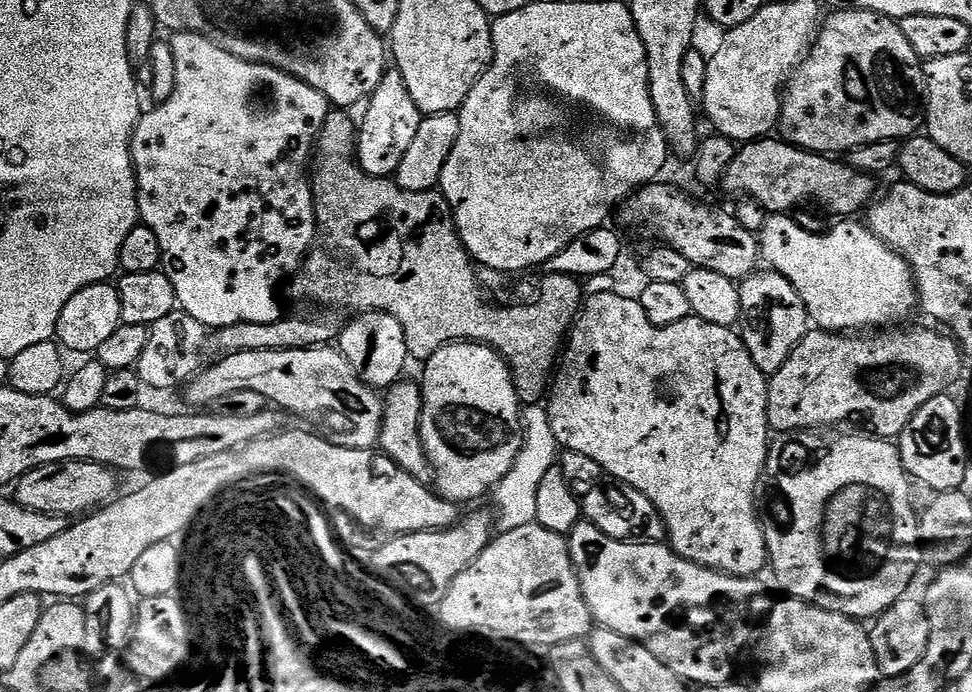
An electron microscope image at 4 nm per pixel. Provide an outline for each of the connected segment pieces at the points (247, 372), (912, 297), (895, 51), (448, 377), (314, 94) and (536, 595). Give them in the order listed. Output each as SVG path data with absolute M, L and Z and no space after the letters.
M317 346L315 348L271 348L270 350L246 350L230 352L219 357L217 364L205 367L188 381L183 389L184 400L193 404L193 409L200 410L203 406L211 406L225 394L234 394L238 390L254 390L262 394L266 402L277 404L277 409L285 408L296 416L316 416L319 412L329 412L332 416L341 416L349 424L348 432L338 436L338 443L347 448L376 448L380 443L380 427L384 402L381 393L368 384L364 384L354 374L350 362L341 354L336 346Z
M772 214L769 215L768 221L762 226L762 230L758 233L760 241L760 254L763 263L769 269L778 274L782 274L782 278L786 278L793 286L794 290L798 290L798 298L802 298L802 302L808 311L808 319L817 329L826 332L842 332L851 333L853 330L880 330L885 326L896 326L901 323L903 316L908 316L917 307L916 299L916 282L912 279L912 268L902 257L897 254L890 246L886 246L881 242L874 233L871 232L863 223L852 224L856 222L836 222L836 225L829 230L825 236L807 236L806 233L800 232L798 225L792 221L793 217L788 214Z
M836 10L831 15L832 17L829 20L827 17L823 21L822 27L804 61L796 67L796 71L788 78L787 85L782 93L780 123L778 125L779 135L796 148L804 148L807 152L819 152L821 154L847 154L852 149L858 146L866 146L870 142L882 142L883 140L900 142L909 136L917 135L926 124L924 69L920 57L914 54L910 42L906 42L905 36L902 35L899 23L893 20L891 16L883 16L877 12Z
M467 342L440 348L423 368L420 377L423 390L420 437L434 473L435 491L457 506L464 506L467 500L476 500L479 496L487 497L496 483L508 473L524 445L522 405L516 396L512 371L493 348Z
M177 32L171 37L170 43L174 50L174 67L178 70L174 94L170 94L170 98L166 98L164 104L156 104L153 107L153 112L145 111L136 123L136 129L132 135L132 166L136 169L136 197L138 198L138 206L140 207L140 219L143 227L154 230L154 234L158 238L158 246L162 246L162 254L164 255L162 270L166 274L166 278L170 278L170 286L174 286L177 305L179 305L183 312L190 314L190 318L202 322L205 329L208 330L225 328L226 326L234 326L235 324L273 324L282 315L282 308L276 305L276 287L284 279L285 283L299 269L300 265L304 263L304 258L308 255L309 248L312 247L312 241L316 238L316 207L312 205L312 185L306 173L310 168L309 160L314 152L316 137L320 135L322 126L326 122L330 111L328 99L318 90L314 90L314 86L306 86L306 82L302 82L298 78L294 78L274 66L270 66L269 64L255 64L249 60L238 58L234 54L222 50L220 45L215 44L213 40L208 40L206 37L199 36L193 32Z
M538 523L493 535L486 550L482 550L482 554L478 554L478 558L470 562L470 566L466 566L466 570L462 570L454 582L450 582L450 590L446 590L442 598L440 613L442 622L450 632L471 634L476 638L493 636L496 640L529 644L532 648L544 647L544 650L571 640L584 640L594 627L592 611L590 606L586 606L568 553L567 539Z

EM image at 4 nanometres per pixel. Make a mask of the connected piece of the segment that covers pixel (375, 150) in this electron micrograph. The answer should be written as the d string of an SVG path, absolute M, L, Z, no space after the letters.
M395 70L385 71L382 82L378 82L369 100L370 110L356 134L356 163L366 174L392 178L395 177L406 149L418 134L422 113L414 98L410 98L410 90L406 90L402 74Z

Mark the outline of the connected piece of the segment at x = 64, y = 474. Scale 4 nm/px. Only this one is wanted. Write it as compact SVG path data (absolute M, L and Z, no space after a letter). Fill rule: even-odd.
M63 460L60 464L38 466L21 476L14 485L14 499L24 508L46 516L76 518L108 504L117 495L116 476L117 473L105 464L89 460Z

